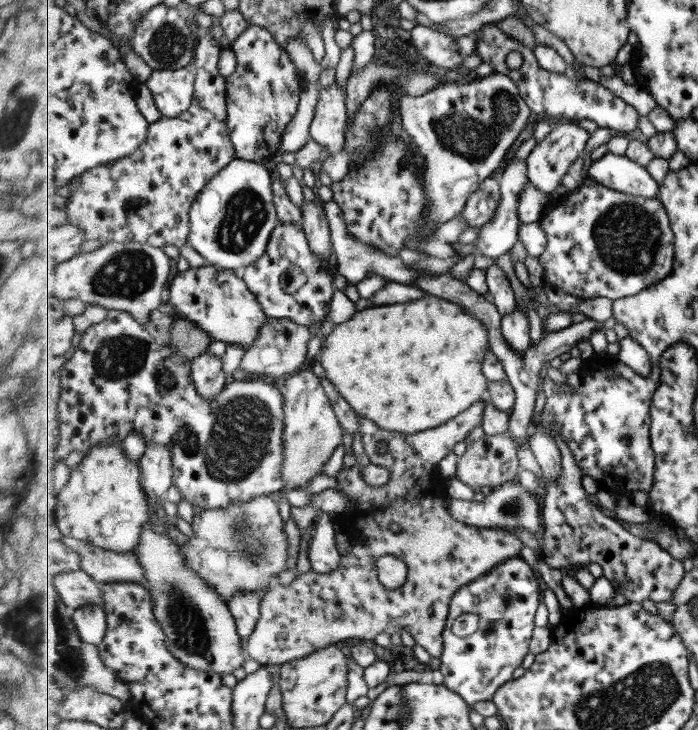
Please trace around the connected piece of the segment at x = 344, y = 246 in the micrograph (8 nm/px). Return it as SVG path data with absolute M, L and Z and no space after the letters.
M333 199L325 201L322 207L325 212L325 218L327 218L327 222L329 222L331 246L333 246L337 258L337 272L341 274L347 282L352 283L353 285L359 284L361 280L367 278L367 272L372 272L388 281L403 282L411 285L413 282L416 282L418 276L426 276L426 274L431 273L429 271L424 271L423 269L420 271L411 269L403 264L399 255L389 256L382 250L367 246L366 242L361 242L358 238L351 235L351 233L347 231L347 223L344 222L342 210Z

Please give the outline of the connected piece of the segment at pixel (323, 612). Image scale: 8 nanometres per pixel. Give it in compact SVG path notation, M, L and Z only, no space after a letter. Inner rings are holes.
M477 401L468 411L456 416L449 423L441 427L429 429L423 434L405 435L404 433L385 430L377 425L375 420L360 416L360 435L370 463L388 469L392 478L383 487L371 488L365 484L367 468L361 467L361 460L357 460L357 452L349 451L345 456L345 467L336 478L339 492L343 492L346 501L344 514L334 519L349 536L350 551L341 555L339 569L321 574L311 570L307 574L297 574L297 577L287 586L273 584L269 591L262 593L262 605L259 622L255 632L246 642L248 658L257 661L260 665L276 668L280 664L287 664L291 660L304 659L312 652L331 647L337 642L345 640L361 640L369 643L382 632L393 634L409 631L416 640L416 644L427 650L430 656L439 657L443 654L444 630L447 624L452 598L456 592L480 578L488 575L509 560L521 558L523 542L513 533L505 530L483 528L465 524L457 520L448 509L451 506L449 498L449 479L441 472L441 460L455 452L455 447L469 436L471 430L480 426L483 428L485 403ZM387 443L387 455L379 454L379 445ZM425 446L424 454L415 454ZM393 524L400 524L401 530L393 530ZM394 555L407 564L409 575L407 582L399 588L387 588L379 580L379 567L377 560L381 556Z

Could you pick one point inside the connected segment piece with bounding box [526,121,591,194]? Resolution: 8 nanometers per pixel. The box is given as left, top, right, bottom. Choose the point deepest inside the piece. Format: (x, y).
(547, 163)

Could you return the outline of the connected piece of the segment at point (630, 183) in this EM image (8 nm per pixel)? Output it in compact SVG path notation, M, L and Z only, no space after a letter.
M608 151L599 160L591 163L587 178L591 178L617 189L625 194L658 198L660 182L657 182L649 169L626 154L621 156Z

